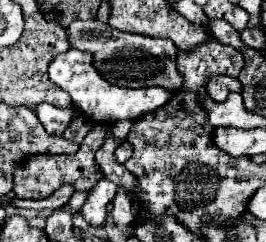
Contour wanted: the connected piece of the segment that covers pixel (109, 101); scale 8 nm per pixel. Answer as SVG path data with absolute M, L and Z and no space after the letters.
M68 50L60 56L56 56L48 66L48 76L58 88L62 88L70 94L74 106L78 106L92 122L102 122L102 124L114 124L114 122L124 120L124 118L140 118L149 112L162 108L164 104L168 104L174 95L165 88L158 86L148 88L118 86L116 88L116 86L108 84L100 76L100 72L92 66L92 56L78 52L78 50Z

